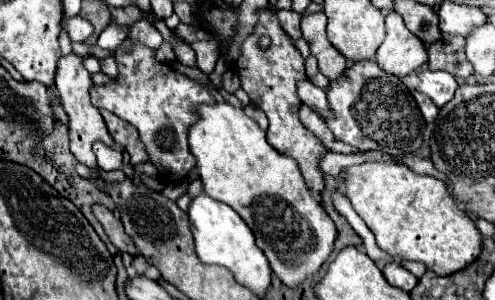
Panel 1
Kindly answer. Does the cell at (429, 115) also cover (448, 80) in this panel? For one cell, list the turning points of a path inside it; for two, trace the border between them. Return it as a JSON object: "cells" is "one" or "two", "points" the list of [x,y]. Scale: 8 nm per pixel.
{"cells":"two","points":[[416,89],[421,94],[427,95],[429,97],[429,100],[432,100],[439,108]]}

